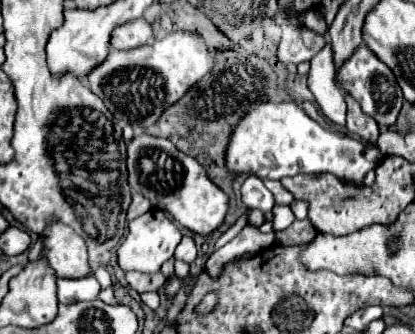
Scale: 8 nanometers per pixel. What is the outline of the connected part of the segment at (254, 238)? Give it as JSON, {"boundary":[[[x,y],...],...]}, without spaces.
{"boundary":[[[246,224],[234,240],[212,252],[212,256],[206,262],[206,270],[208,274],[220,274],[226,262],[232,262],[236,256],[244,252],[260,252],[270,244],[274,244],[274,234],[262,234],[256,226]]]}

